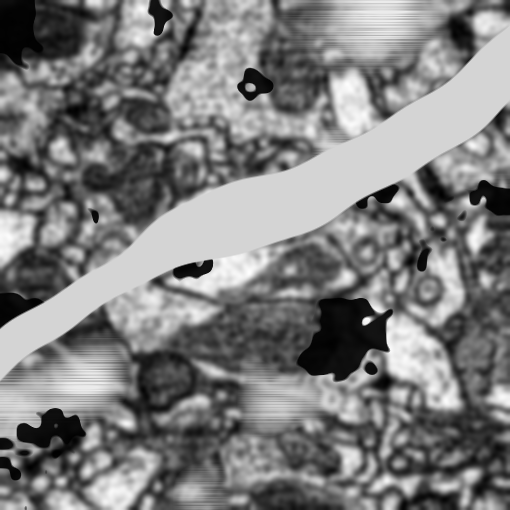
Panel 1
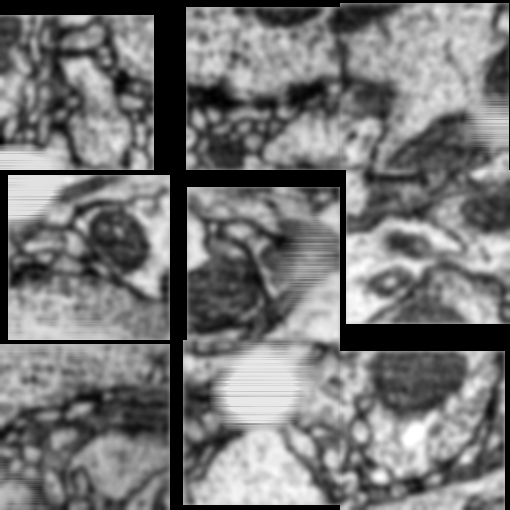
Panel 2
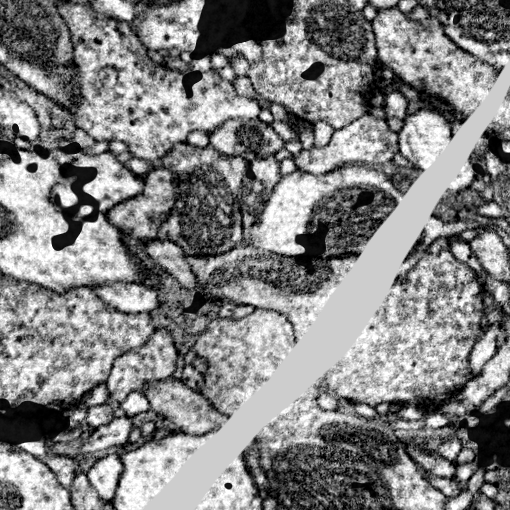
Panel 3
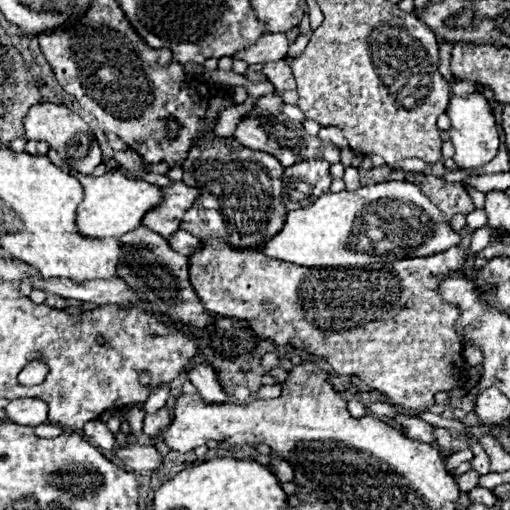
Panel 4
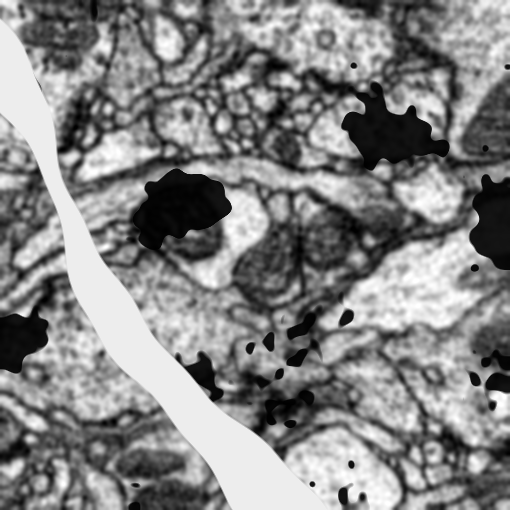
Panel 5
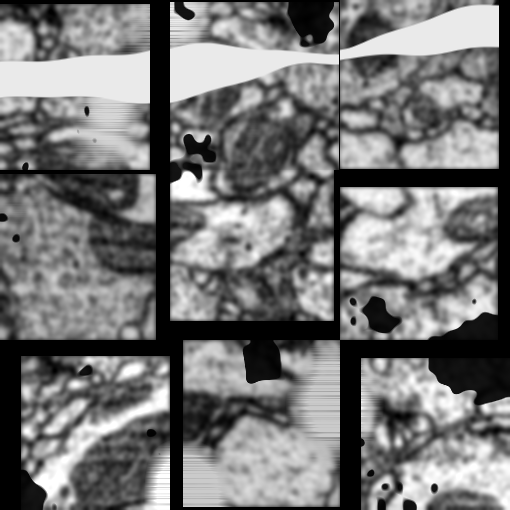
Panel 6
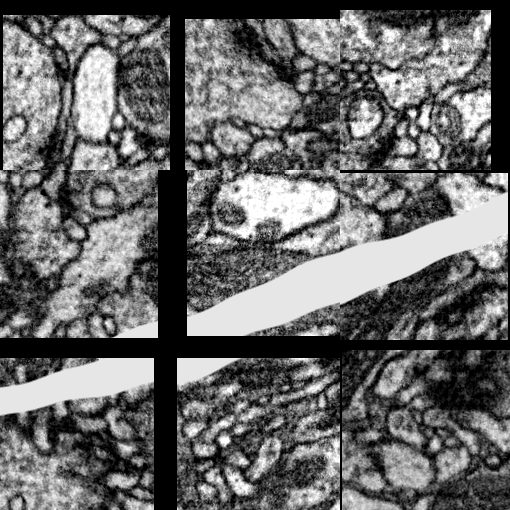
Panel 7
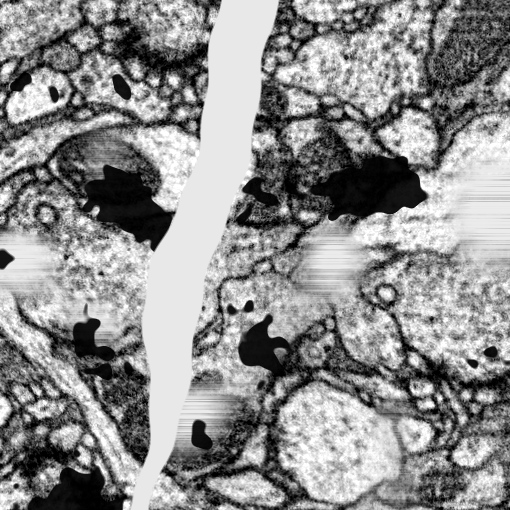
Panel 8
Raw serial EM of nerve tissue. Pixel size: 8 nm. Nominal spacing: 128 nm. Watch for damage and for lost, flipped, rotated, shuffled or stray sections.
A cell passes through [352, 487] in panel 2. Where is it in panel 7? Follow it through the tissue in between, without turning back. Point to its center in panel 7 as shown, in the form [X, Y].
[400, 426]

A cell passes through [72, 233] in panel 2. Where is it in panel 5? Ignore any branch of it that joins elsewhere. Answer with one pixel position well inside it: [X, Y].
[117, 235]

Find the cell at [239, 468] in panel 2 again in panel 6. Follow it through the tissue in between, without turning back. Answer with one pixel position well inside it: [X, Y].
[278, 475]

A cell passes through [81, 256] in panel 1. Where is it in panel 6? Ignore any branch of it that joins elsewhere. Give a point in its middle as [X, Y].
[302, 190]

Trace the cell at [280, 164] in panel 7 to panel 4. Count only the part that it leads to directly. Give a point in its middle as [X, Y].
[302, 184]

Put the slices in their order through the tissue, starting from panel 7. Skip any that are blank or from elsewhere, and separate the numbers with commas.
7, 1, 4, 6, 3, 8, 5, 2

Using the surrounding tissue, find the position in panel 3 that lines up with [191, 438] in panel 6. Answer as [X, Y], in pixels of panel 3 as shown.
[273, 488]

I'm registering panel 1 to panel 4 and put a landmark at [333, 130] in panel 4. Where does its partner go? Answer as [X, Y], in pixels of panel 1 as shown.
[217, 117]

